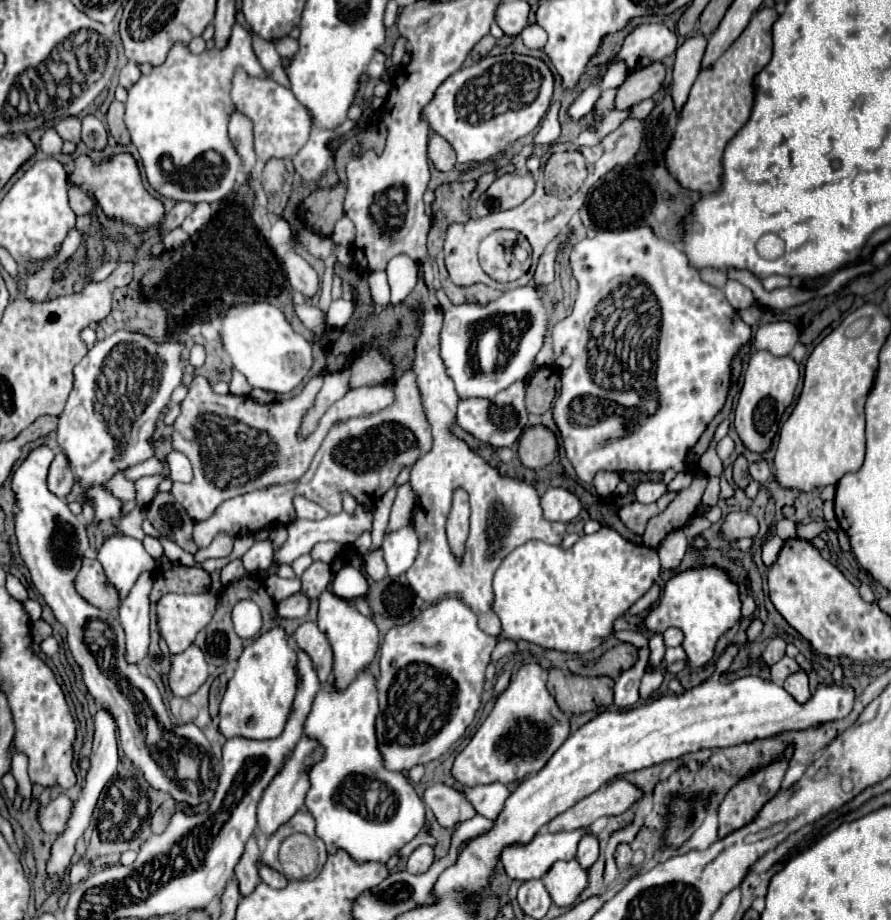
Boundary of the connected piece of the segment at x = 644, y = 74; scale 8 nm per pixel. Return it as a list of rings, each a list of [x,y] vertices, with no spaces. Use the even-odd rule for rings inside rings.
[[[660,61],[642,67],[640,71],[634,71],[632,75],[626,77],[626,81],[618,89],[616,109],[626,109],[644,99],[650,99],[664,87],[664,81],[666,81],[666,65]]]

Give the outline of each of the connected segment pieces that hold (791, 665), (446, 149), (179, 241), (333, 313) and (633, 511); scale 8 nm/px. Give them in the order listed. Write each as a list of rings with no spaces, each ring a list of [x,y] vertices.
[[[782,657],[776,665],[770,667],[772,681],[778,683],[778,685],[782,685],[792,673],[796,673],[796,671],[800,671],[800,669],[802,669],[802,667],[796,663],[796,659],[792,659],[792,657]]]
[[[436,133],[428,141],[428,159],[440,171],[450,171],[456,165],[456,153],[452,151],[452,145]]]
[[[174,229],[172,233],[168,233],[168,235],[164,237],[166,249],[178,249],[178,247],[182,247],[186,241],[188,241],[188,235],[184,235],[182,229]]]
[[[336,299],[332,301],[328,313],[326,313],[326,325],[330,329],[344,329],[354,313],[354,303],[346,299]]]
[[[674,491],[666,493],[664,497],[660,497],[656,503],[650,503],[650,505],[642,505],[638,501],[630,503],[630,505],[624,505],[620,511],[618,511],[618,517],[620,521],[630,529],[634,531],[636,535],[644,535],[644,529],[646,529],[646,523],[652,515],[658,515],[660,511],[666,509],[666,505],[674,499]]]

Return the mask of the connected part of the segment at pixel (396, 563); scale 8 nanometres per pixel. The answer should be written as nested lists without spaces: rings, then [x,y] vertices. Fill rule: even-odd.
[[[406,525],[404,529],[386,535],[382,549],[384,549],[384,561],[388,565],[388,577],[398,579],[412,567],[418,555],[418,535],[414,527]]]

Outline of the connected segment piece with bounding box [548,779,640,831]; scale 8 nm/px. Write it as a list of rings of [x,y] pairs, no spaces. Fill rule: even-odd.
[[[626,779],[610,781],[554,817],[548,823],[548,831],[574,831],[592,825],[598,817],[620,815],[636,801],[636,795],[640,795],[640,791],[636,791]]]

